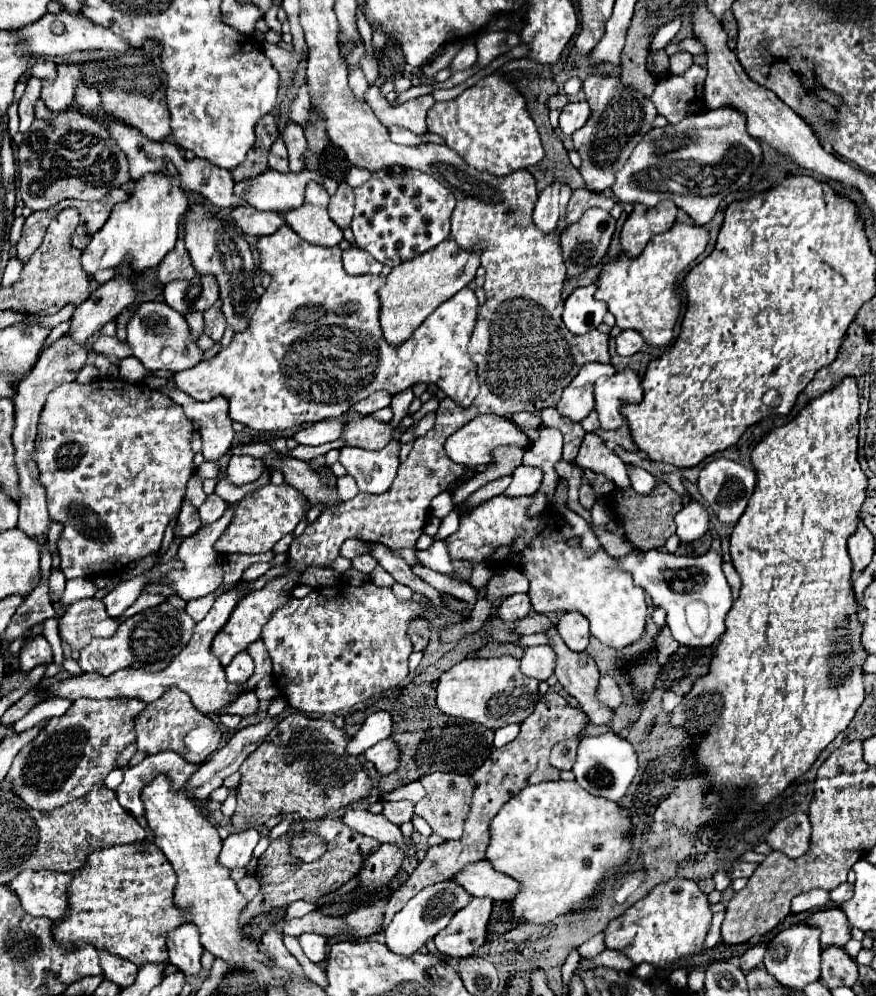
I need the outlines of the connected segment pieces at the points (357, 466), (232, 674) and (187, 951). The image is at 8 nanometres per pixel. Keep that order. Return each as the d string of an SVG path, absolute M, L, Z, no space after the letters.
M392 437L390 443L380 451L366 451L346 445L340 449L340 463L356 479L360 491L384 493L396 477L400 465L400 445L402 443L398 437Z
M242 651L242 653L238 653L238 657L232 659L232 663L230 663L224 671L226 671L226 679L228 679L230 683L240 685L240 683L244 683L244 681L250 677L250 673L254 671L252 657L250 657L246 651Z
M184 923L168 935L170 963L176 965L188 977L198 975L202 971L202 965L200 965L202 945L198 937L200 935L194 923Z

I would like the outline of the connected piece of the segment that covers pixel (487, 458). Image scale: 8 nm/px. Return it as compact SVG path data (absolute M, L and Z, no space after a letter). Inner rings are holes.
M482 415L472 419L470 423L466 423L462 429L458 429L456 433L452 433L446 439L446 453L454 463L462 463L466 467L472 465L488 465L490 461L494 461L492 451L500 445L528 445L528 437L524 431L520 431L514 421L506 419L506 417L492 417L492 415Z

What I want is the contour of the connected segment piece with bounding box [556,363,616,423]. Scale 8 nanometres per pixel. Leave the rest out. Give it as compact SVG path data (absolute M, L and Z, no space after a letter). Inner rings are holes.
M586 363L572 383L564 389L556 409L570 421L582 421L594 409L594 381L602 375L614 375L616 367L610 363Z

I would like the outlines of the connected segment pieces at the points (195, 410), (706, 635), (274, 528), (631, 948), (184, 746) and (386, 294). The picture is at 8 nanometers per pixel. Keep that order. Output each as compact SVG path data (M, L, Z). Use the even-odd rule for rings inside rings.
M182 391L166 393L176 403L184 407L184 413L200 425L202 455L206 461L218 461L228 453L234 437L232 419L228 417L228 403L224 397L214 397L212 401L194 401Z
M632 549L622 557L614 557L618 569L628 571L634 579L634 585L642 587L654 601L656 607L666 611L666 625L672 631L672 637L686 647L708 647L724 633L724 617L732 607L732 593L726 577L722 573L722 557L714 551L708 551L700 557L676 557L660 549ZM670 571L680 579L680 591L674 589L674 581L664 575Z
M282 483L282 485L264 485L252 495L244 497L234 511L234 519L228 525L228 529L222 533L222 537L216 543L216 549L222 555L228 553L266 553L272 549L272 545L282 539L284 535L292 533L302 519L302 507L304 507L304 495L296 491L294 487Z
M670 879L656 885L644 899L636 901L624 915L612 919L604 929L606 947L624 953L634 965L650 963L652 967L666 967L690 961L704 951L702 941L710 929L712 909L706 893L690 879Z
M170 687L160 699L146 705L146 709L136 717L136 735L140 737L140 753L154 755L160 751L178 751L186 761L198 765L218 749L222 739L220 727L208 715L198 713L190 697L178 687Z
M452 239L442 241L434 249L392 267L386 275L384 287L378 291L380 297L380 329L384 339L398 347L408 341L414 329L446 299L464 289L480 267L480 255L476 251L460 249Z

